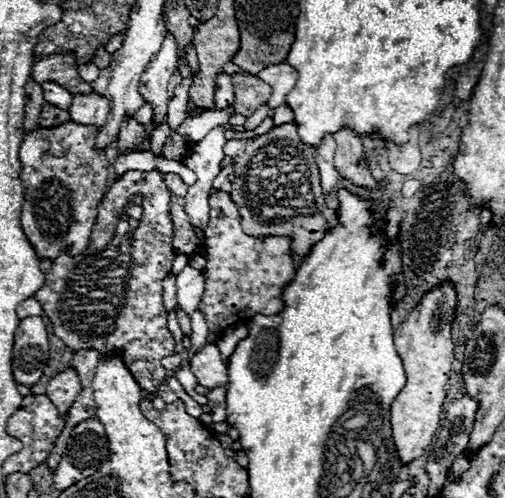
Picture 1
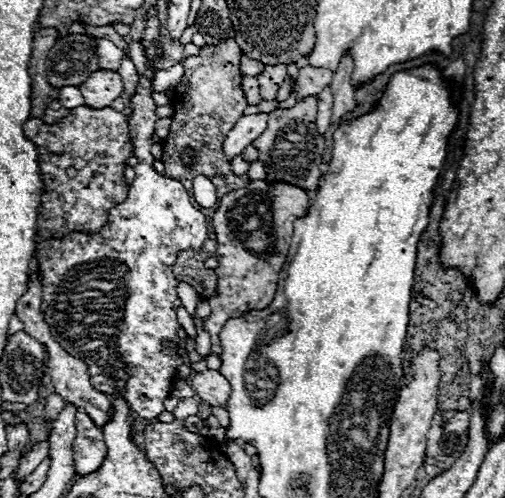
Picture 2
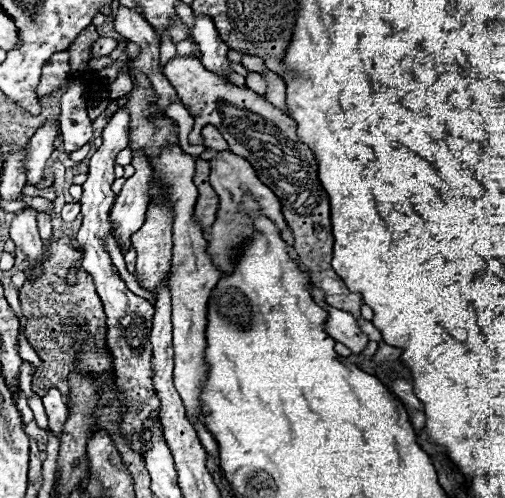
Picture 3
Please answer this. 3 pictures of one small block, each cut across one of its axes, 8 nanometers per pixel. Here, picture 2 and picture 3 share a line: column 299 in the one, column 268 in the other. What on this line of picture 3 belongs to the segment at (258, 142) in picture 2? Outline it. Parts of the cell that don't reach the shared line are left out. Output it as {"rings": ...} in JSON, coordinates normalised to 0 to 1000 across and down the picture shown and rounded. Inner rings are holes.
{"rings":[[[345,112],[333,120],[325,133],[325,153],[341,165],[364,213],[388,229],[376,285],[396,289],[396,257],[408,249],[424,249],[440,265],[455,289],[455,301],[487,317],[503,333],[511,357],[554,398],[562,438],[582,470],[582,502],[590,510],[590,526],[610,542],[614,566],[642,586],[653,614],[685,622],[709,639],[717,594],[709,586],[693,586],[653,534],[653,398],[630,357],[630,325],[622,305],[602,285],[594,285],[586,269],[582,237],[539,213],[531,201],[515,197],[495,177],[471,177],[412,145],[400,124],[380,112]]]}

